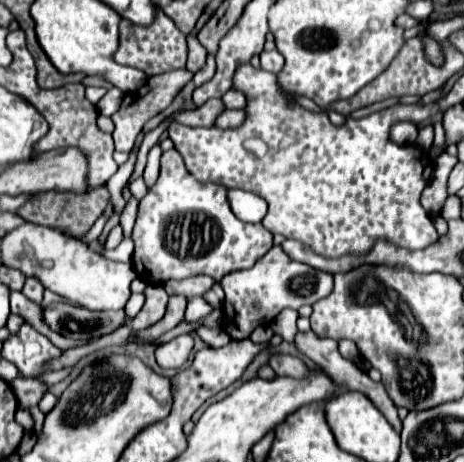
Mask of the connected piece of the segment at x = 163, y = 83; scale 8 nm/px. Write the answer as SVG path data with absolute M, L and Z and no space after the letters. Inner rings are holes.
M176 69L170 73L162 73L162 75L154 75L148 79L148 83L144 87L140 87L134 93L126 93L122 99L120 109L112 115L112 121L116 125L114 129L114 145L116 151L126 151L130 153L130 149L134 147L136 135L142 131L142 127L146 125L148 119L152 119L154 115L158 115L160 111L168 109L168 105L174 101L174 97L180 93L180 89L192 79L192 73L188 69Z

